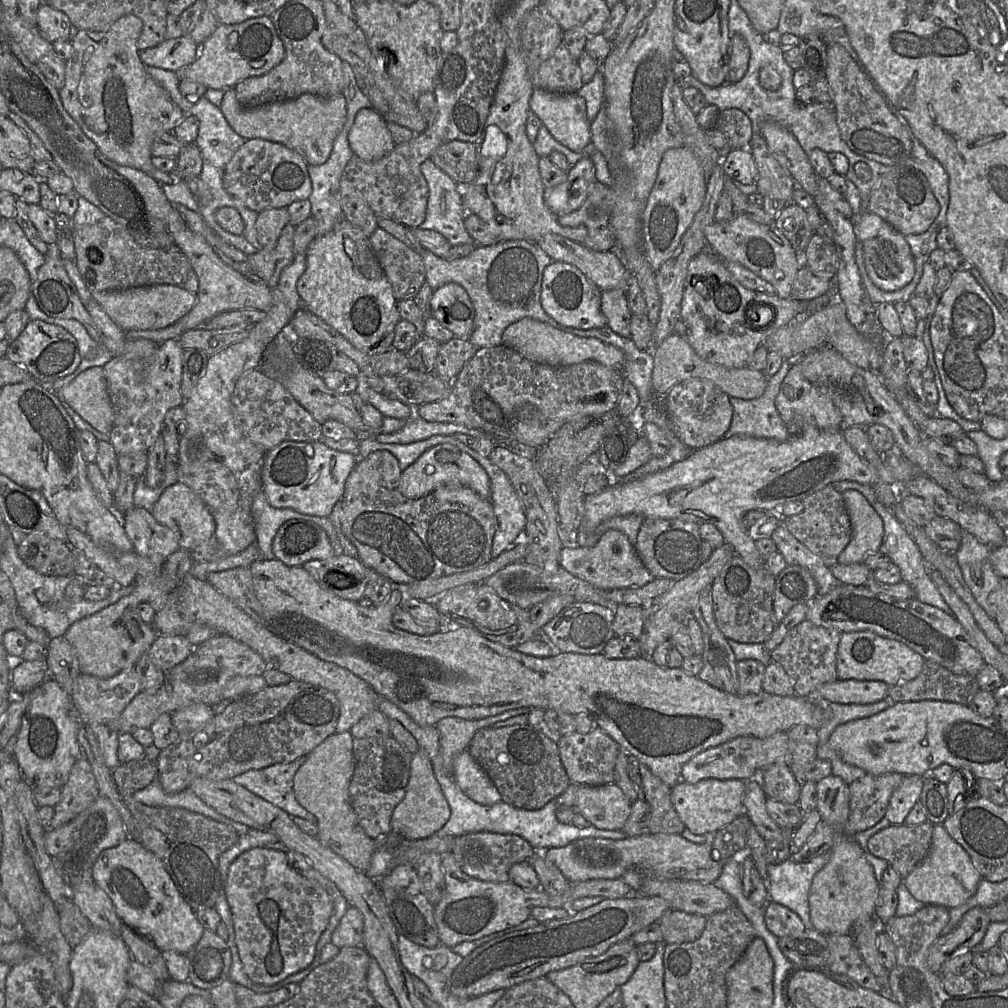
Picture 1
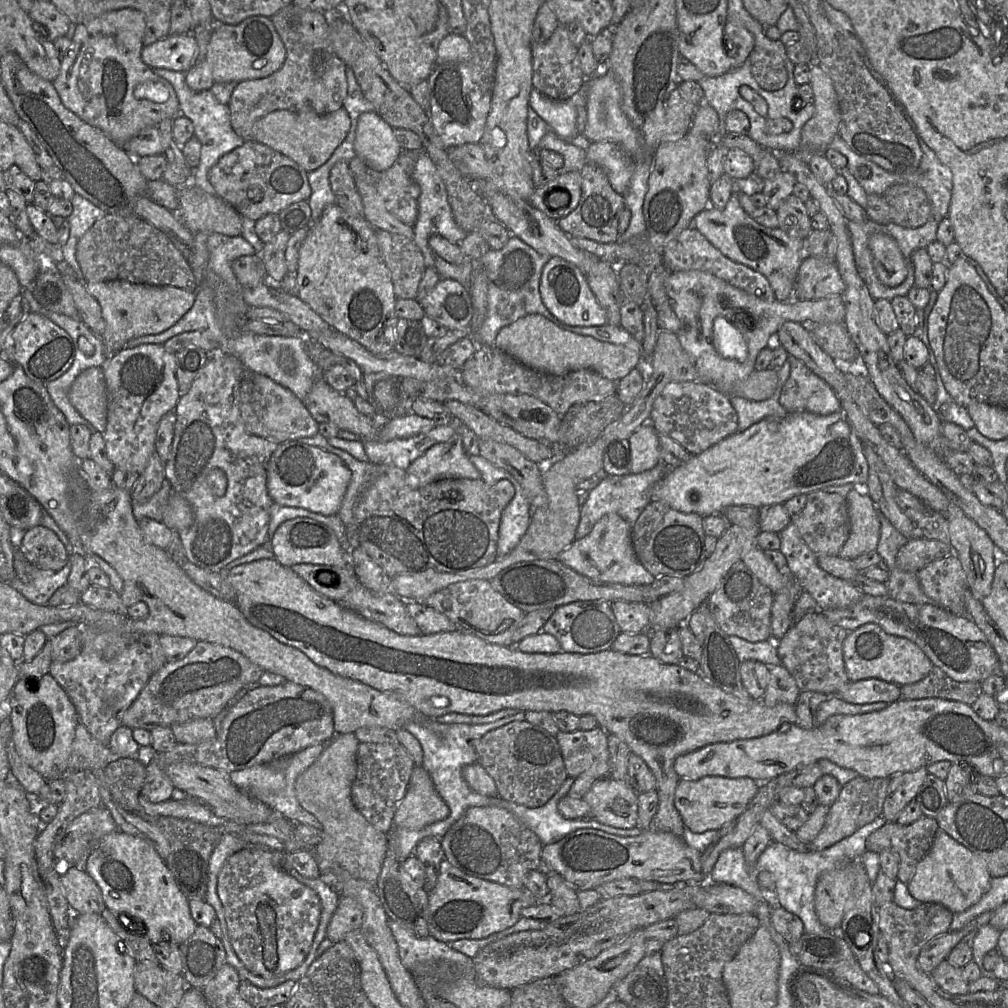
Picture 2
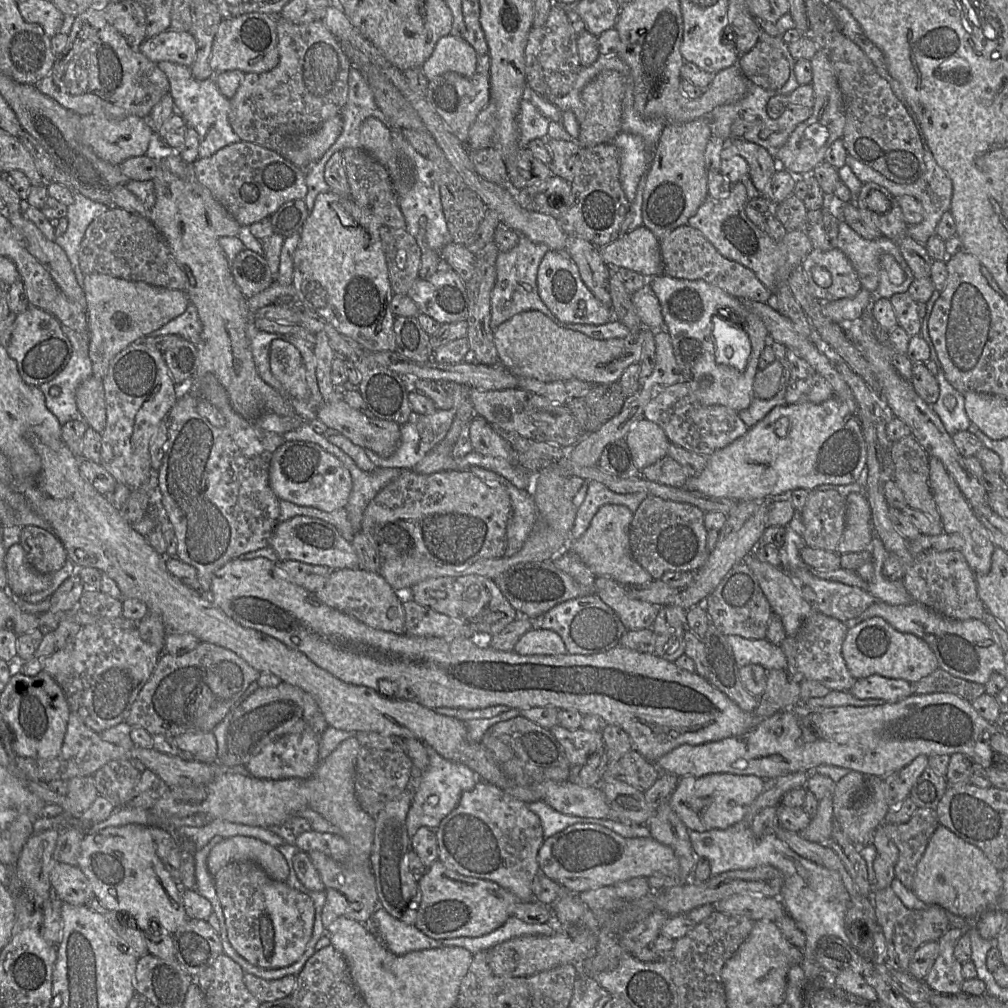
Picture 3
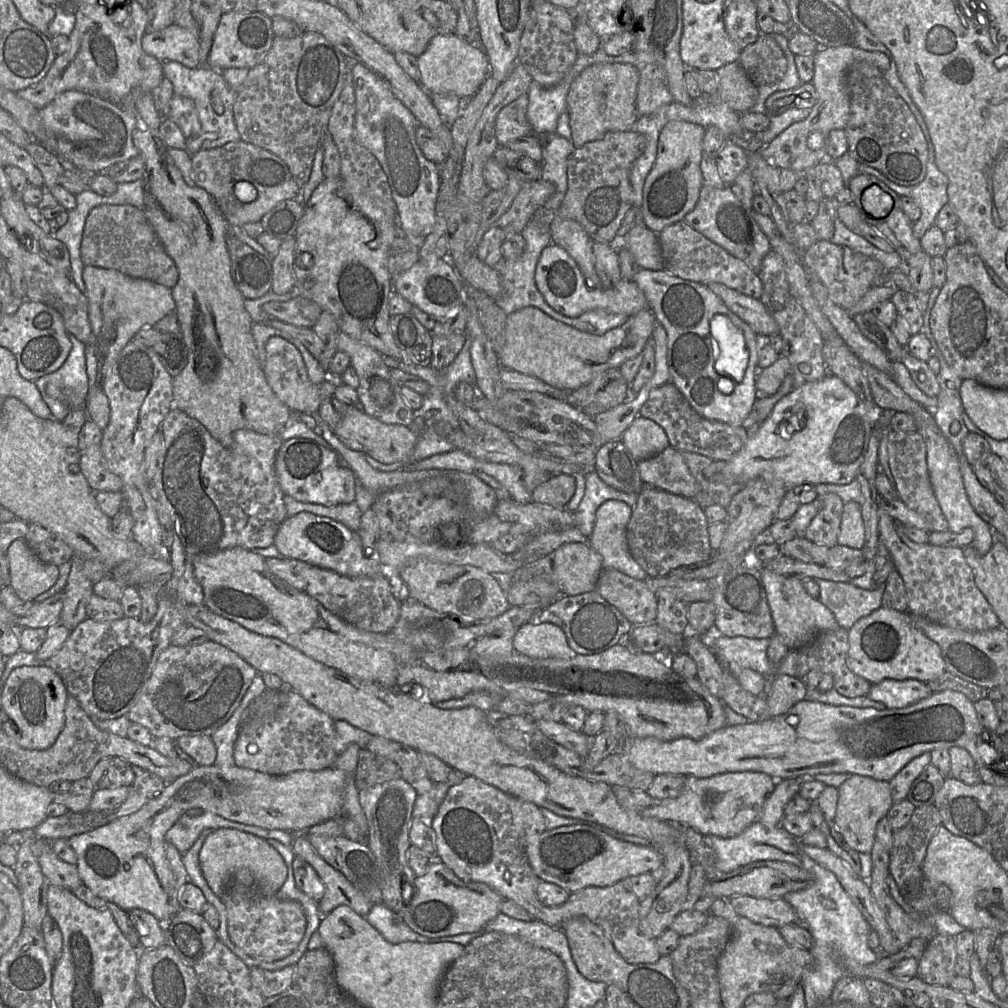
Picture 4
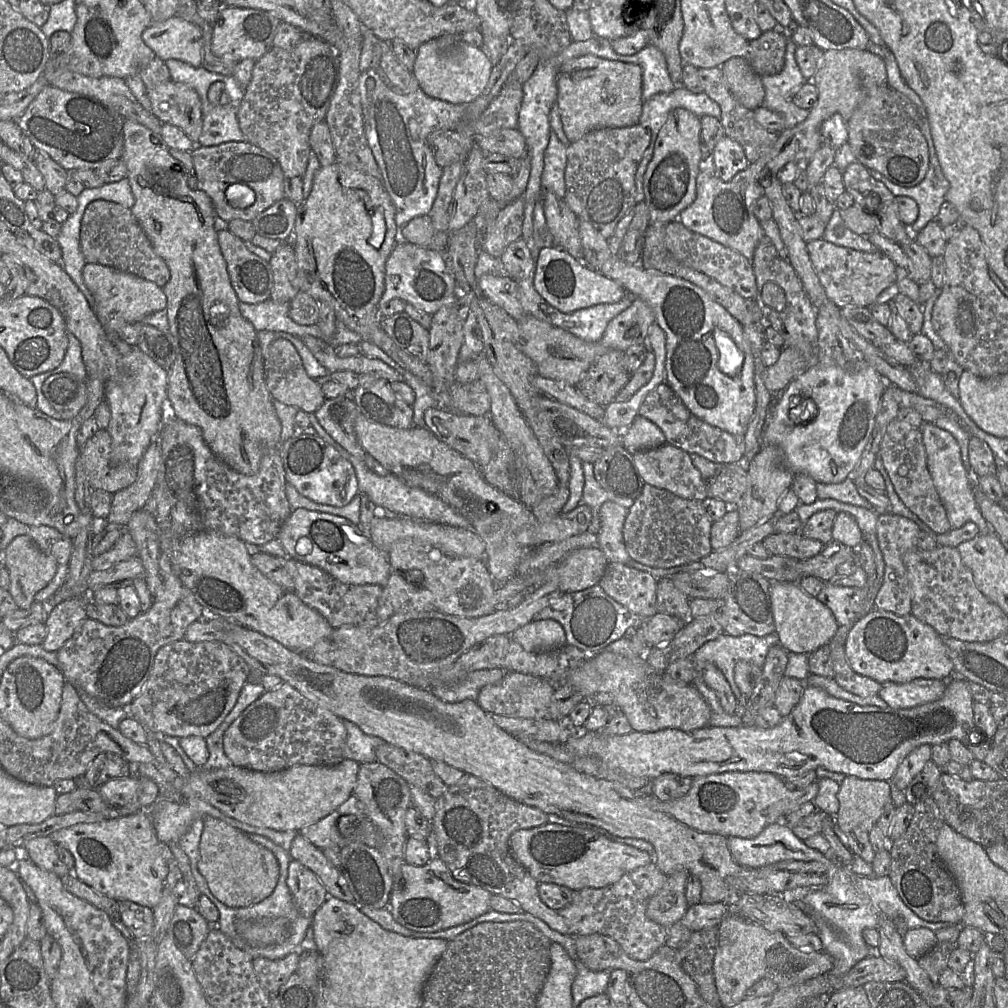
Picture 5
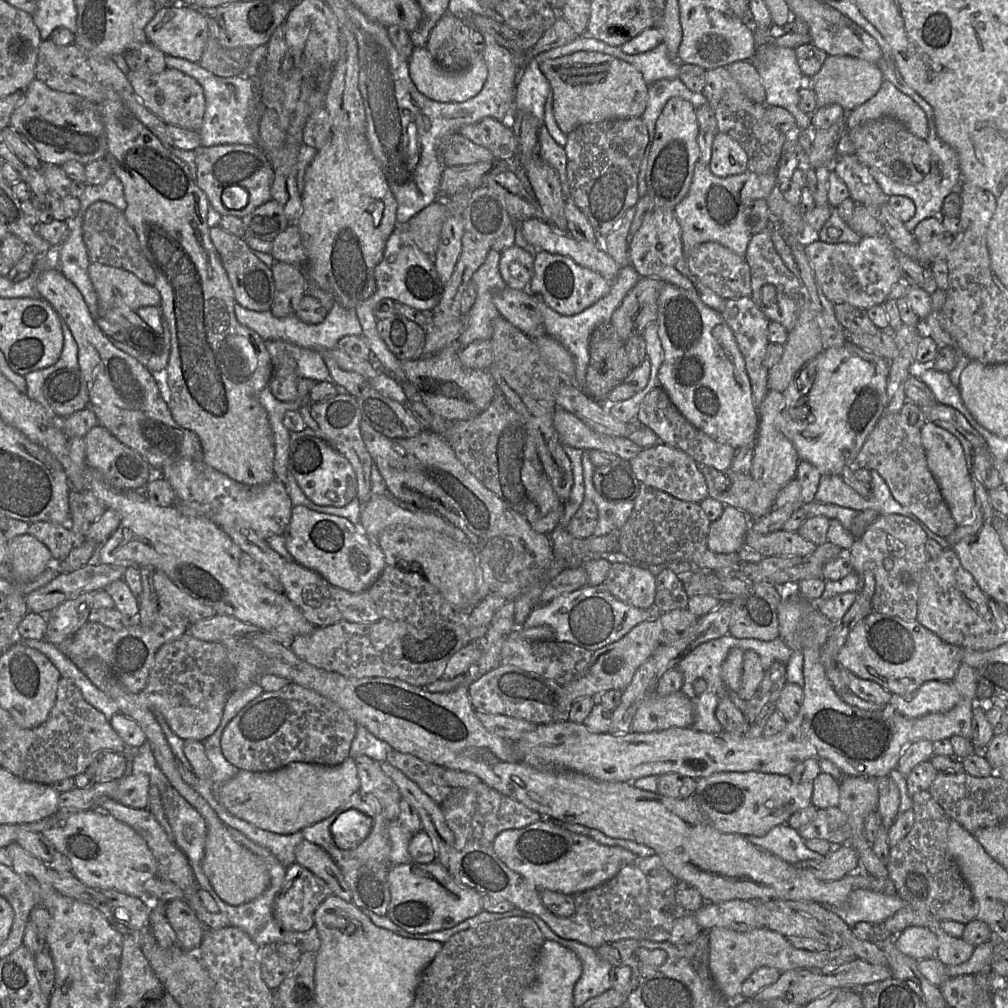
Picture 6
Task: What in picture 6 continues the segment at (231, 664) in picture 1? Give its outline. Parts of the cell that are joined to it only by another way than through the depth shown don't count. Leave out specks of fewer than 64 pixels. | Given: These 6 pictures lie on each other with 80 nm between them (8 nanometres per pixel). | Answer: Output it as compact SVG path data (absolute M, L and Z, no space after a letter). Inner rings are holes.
M188 633L163 645L157 651L148 683L142 691L147 705L165 717L169 727L176 735L183 740L198 741L204 741L216 731L231 693L227 646L222 643L204 642Z

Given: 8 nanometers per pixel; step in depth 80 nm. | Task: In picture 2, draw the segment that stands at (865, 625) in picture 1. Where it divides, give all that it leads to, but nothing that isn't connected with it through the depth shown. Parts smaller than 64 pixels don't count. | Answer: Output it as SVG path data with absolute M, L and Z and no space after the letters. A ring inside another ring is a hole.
M864 594L858 602L847 608L821 612L830 622L849 632L864 624L875 623L888 634L909 639L927 655L934 666L955 681L980 683L993 674L1000 674L999 658L975 622L969 617L954 615L940 606L906 603L889 596Z

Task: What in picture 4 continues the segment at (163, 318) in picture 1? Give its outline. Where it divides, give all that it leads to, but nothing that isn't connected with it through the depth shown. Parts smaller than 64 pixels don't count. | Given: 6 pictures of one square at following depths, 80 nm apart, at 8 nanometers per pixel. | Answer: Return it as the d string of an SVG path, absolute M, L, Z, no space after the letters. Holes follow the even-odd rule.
M84 266L82 272L88 301L88 315L91 325L91 337L85 345L88 394L102 389L107 375L121 350L131 342L135 334L143 328L153 327L161 318L175 311L175 302L171 289L150 280L133 278L114 269Z

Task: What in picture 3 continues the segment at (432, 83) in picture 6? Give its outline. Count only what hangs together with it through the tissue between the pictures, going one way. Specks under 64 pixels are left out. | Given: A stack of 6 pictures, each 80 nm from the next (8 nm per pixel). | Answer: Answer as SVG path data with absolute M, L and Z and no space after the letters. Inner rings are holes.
M451 34L441 37L421 70L428 80L446 72L471 77L476 71L476 52L464 39Z

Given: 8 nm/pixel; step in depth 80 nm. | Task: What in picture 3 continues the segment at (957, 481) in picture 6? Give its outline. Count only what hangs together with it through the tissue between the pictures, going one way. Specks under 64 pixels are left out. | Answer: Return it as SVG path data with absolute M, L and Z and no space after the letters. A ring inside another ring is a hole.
M929 457L929 487L940 513L944 532L947 534L961 534L964 539L964 545L960 551L970 568L975 575L987 574L991 569L991 558L996 546L989 531L976 517L969 502L947 472L943 463L935 457Z

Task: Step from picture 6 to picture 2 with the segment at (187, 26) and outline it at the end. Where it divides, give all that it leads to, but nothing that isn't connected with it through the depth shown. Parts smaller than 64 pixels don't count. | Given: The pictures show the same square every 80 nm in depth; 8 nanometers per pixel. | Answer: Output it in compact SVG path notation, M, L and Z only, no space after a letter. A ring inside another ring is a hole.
M190 32L169 34L141 50L141 59L149 67L181 72L191 68L197 55L197 42Z

